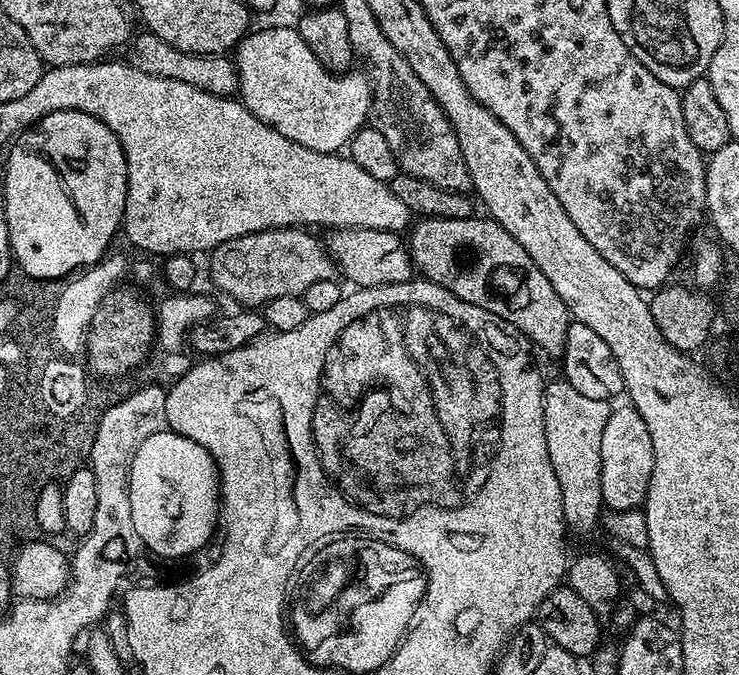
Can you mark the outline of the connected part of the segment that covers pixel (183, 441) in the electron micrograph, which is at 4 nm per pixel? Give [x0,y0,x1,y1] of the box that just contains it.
[131,430,220,558]

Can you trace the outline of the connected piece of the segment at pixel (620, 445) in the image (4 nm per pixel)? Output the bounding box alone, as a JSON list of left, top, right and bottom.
[601,406,654,512]

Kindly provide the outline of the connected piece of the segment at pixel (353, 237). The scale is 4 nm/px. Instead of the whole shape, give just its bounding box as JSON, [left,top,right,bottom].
[327,228,413,288]

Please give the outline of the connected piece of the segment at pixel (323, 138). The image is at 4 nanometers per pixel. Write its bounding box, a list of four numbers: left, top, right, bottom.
[234,27,372,153]

